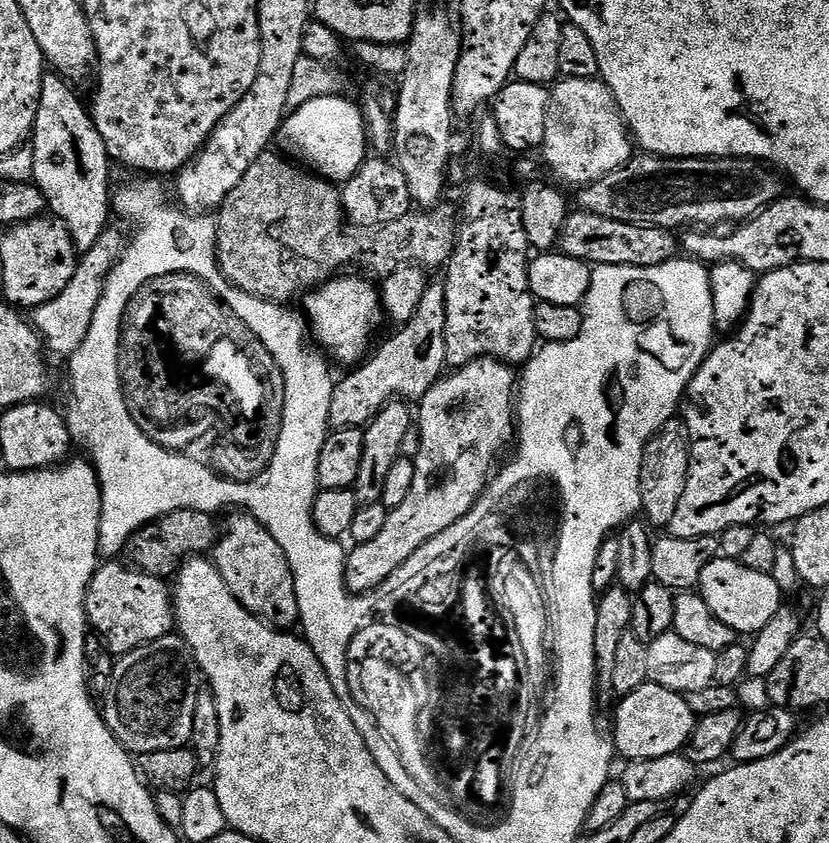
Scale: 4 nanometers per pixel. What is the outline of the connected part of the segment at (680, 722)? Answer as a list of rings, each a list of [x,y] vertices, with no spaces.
[[[651,682],[642,685],[628,696],[619,701],[616,708],[616,736],[614,735],[614,748],[625,757],[625,761],[649,760],[650,758],[666,758],[683,753],[692,738],[692,731],[696,728],[698,712],[687,704],[685,697],[674,690],[666,690],[666,686],[658,686]]]

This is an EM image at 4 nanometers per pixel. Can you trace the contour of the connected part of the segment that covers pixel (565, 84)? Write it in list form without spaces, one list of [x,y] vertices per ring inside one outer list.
[[[564,78],[551,89],[551,94],[550,106],[546,114],[546,132],[542,153],[544,152],[545,162],[552,167],[553,174],[557,176],[555,177],[557,181],[565,180],[568,184],[576,184],[575,186],[593,184],[614,174],[614,170],[626,166],[634,159],[634,151],[632,152],[634,141],[624,122],[620,107],[616,105],[614,94],[605,86],[603,80]]]

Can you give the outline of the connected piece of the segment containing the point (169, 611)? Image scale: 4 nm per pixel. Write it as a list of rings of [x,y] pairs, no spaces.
[[[104,562],[92,575],[88,584],[88,593],[84,599],[84,609],[88,611],[88,623],[91,631],[102,641],[103,647],[113,657],[125,656],[140,648],[143,644],[154,642],[158,638],[169,635],[174,628],[174,592],[163,579],[151,577],[150,574],[141,572],[135,567],[123,568],[120,562]]]

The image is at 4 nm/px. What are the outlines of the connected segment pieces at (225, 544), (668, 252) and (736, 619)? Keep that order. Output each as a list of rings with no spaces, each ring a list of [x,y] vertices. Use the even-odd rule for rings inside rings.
[[[243,510],[233,513],[228,521],[223,521],[222,535],[214,547],[214,563],[218,574],[222,574],[222,582],[230,586],[230,594],[252,616],[277,630],[295,629],[300,623],[298,598],[294,594],[294,574],[290,562],[286,562],[286,554],[282,554],[282,546],[252,515]]]
[[[573,211],[562,234],[559,251],[569,260],[587,260],[589,264],[605,264],[606,266],[662,266],[677,259],[678,236],[675,231],[666,228],[655,228],[645,224],[630,222],[614,222],[610,218],[602,218],[598,214]]]
[[[717,558],[702,570],[702,578],[698,585],[700,597],[710,606],[714,618],[718,622],[726,622],[737,634],[755,634],[774,618],[774,614],[782,606],[780,600],[780,584],[777,577],[771,572],[750,570],[750,566],[740,563],[739,560]]]

